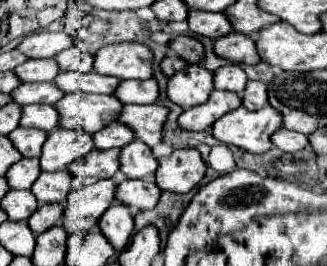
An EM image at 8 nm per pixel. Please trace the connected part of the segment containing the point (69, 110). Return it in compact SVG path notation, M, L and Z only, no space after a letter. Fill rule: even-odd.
M70 93L64 95L54 105L54 109L58 111L58 127L92 135L118 117L118 113L122 111L122 103L112 95Z

